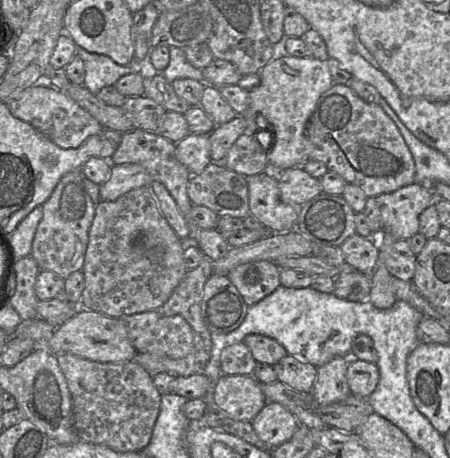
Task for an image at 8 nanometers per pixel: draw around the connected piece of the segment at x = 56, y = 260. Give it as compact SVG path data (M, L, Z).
M82 169L65 174L49 199L42 205L43 217L37 227L32 243L31 256L40 270L52 271L63 279L82 270L89 241L95 206L84 186Z

